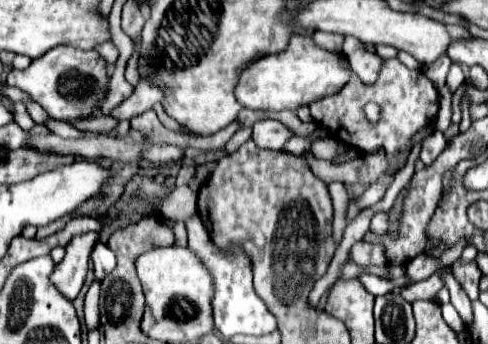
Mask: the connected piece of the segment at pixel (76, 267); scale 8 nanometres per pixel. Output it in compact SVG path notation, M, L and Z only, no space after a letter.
M85 232L85 234L73 236L71 242L67 244L63 262L57 264L55 272L51 274L53 284L65 298L75 300L75 296L79 294L87 276L91 250L97 242L99 242L99 232Z

